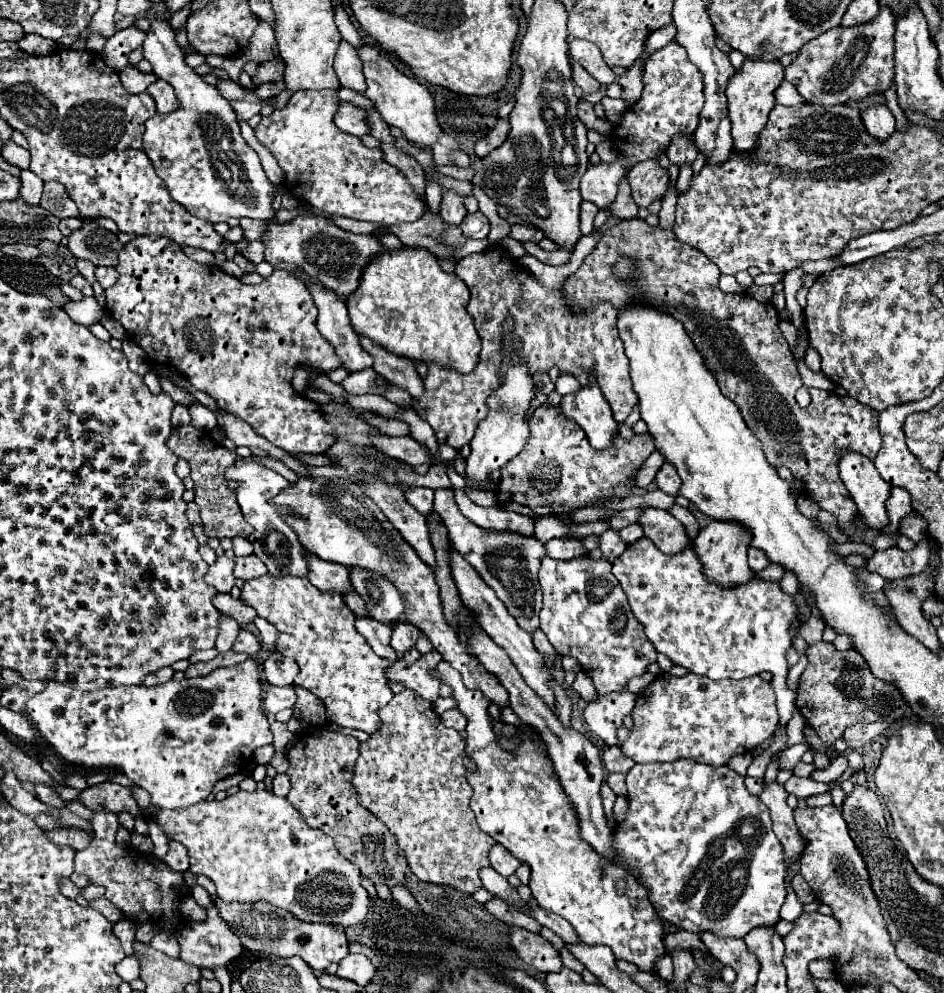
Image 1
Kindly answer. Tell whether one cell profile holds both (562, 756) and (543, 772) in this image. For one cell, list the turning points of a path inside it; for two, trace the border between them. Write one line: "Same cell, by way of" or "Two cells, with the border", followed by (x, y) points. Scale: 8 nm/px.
Two cells, with the border (535, 728), (541, 733), (542, 739), (546, 742), (550, 759), (553, 761), (555, 770), (559, 775), (560, 783), (563, 785), (571, 801)

